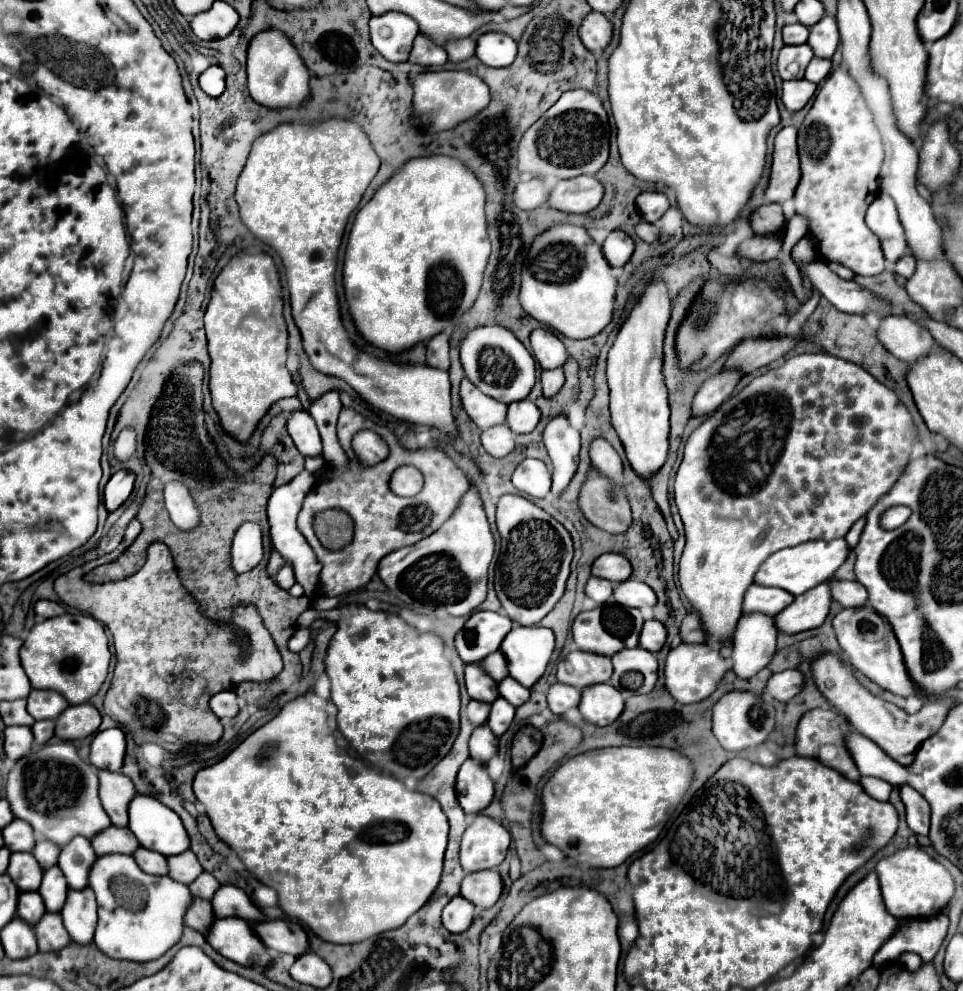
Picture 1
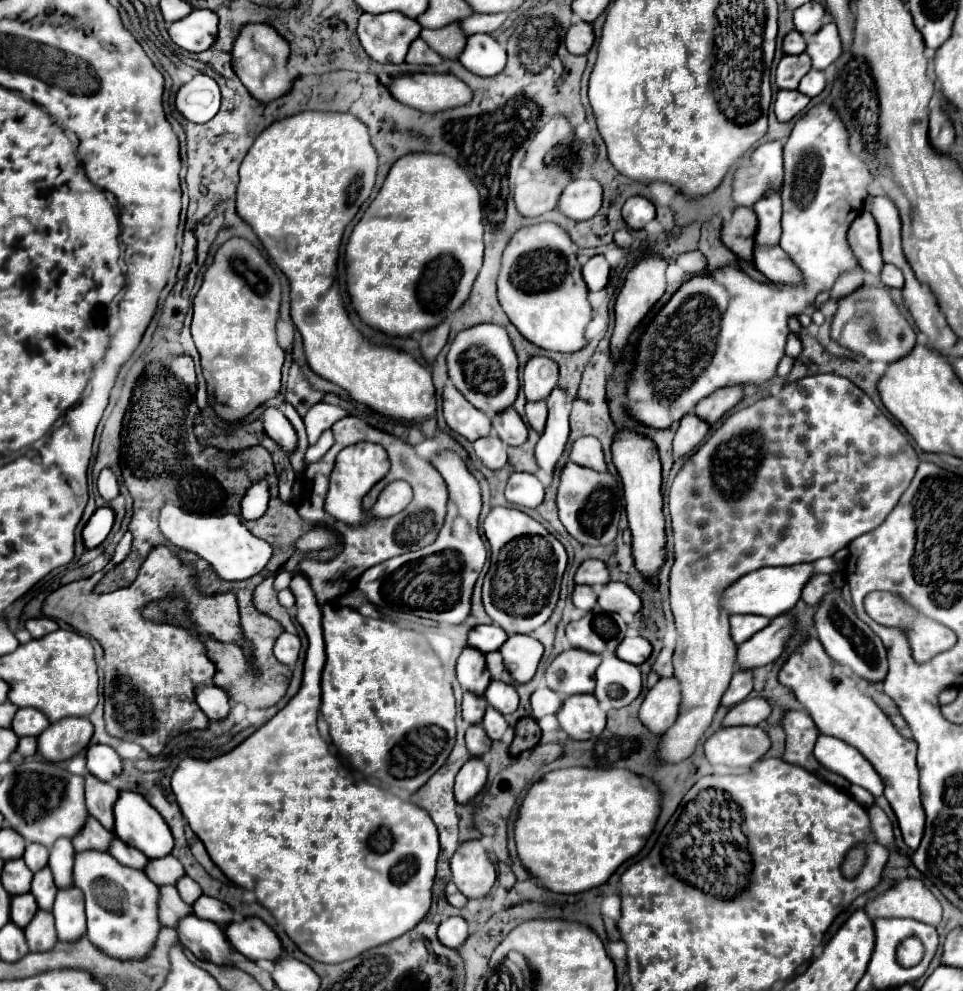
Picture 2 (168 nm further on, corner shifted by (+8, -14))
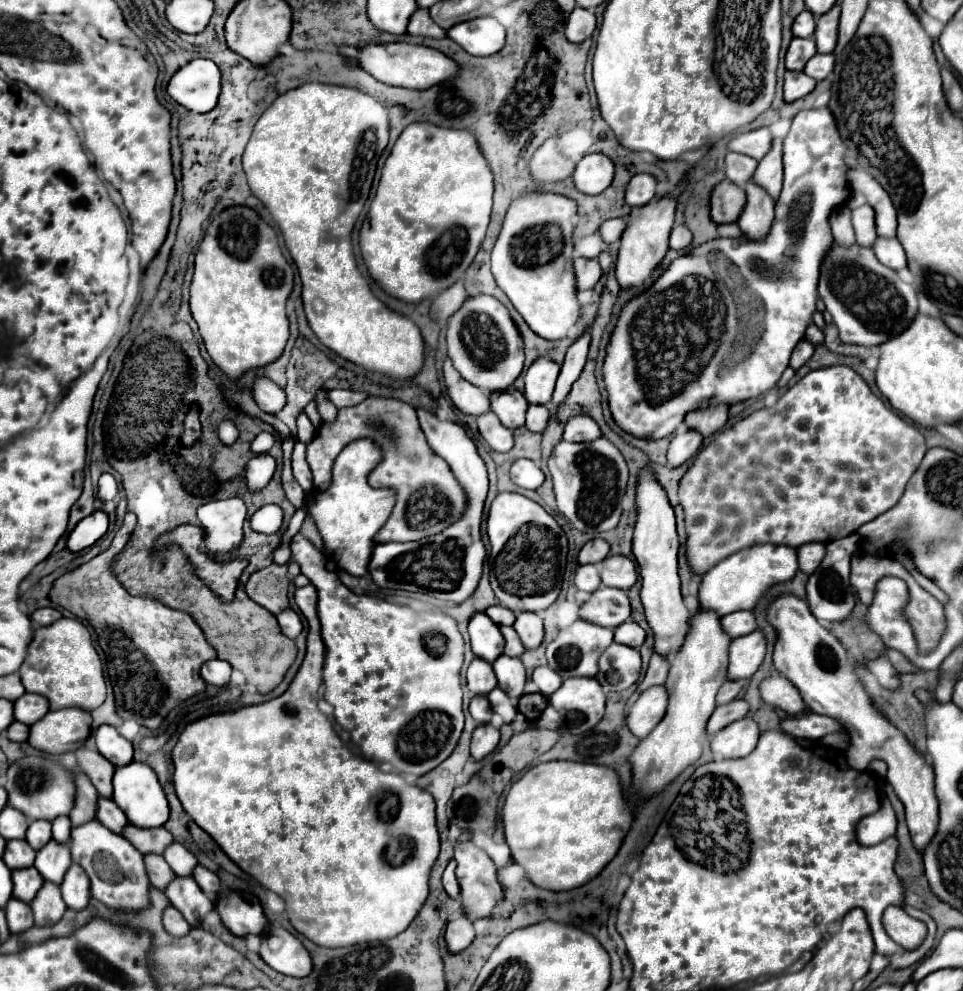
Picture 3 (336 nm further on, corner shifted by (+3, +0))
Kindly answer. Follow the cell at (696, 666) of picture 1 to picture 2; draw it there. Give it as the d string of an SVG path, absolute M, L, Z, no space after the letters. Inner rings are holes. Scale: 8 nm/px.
M674 678L658 680L656 686L650 688L646 698L642 700L638 718L652 734L664 734L676 720L678 704L680 690L676 686L676 680Z

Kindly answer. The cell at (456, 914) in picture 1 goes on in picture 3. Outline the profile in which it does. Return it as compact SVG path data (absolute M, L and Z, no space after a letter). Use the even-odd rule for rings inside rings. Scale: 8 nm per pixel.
M465 914L455 920L449 920L445 940L451 952L461 952L473 942L473 938L475 938L475 928L473 928L473 922Z

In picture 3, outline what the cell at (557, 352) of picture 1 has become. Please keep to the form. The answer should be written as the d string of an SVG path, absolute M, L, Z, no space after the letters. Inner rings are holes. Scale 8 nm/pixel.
M535 360L525 374L525 396L531 404L551 402L555 380L559 376L559 364L553 360Z

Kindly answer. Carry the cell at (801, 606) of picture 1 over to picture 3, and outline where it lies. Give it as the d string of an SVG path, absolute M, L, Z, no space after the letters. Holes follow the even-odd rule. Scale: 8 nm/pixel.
M755 630L747 636L739 636L731 642L729 648L729 680L745 680L751 678L761 666L767 652L765 636Z

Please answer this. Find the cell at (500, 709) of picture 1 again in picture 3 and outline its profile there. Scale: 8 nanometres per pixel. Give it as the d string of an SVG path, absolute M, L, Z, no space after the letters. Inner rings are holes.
M495 688L493 692L489 692L489 694L487 694L487 698L489 698L489 702L491 702L493 712L495 712L495 714L499 714L499 716L503 718L503 722L505 722L505 724L509 724L509 722L515 718L517 708L511 704L509 696L507 696L501 688Z

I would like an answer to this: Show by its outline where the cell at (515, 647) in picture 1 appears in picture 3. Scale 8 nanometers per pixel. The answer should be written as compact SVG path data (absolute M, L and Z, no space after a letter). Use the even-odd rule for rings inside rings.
M533 612L517 614L513 628L519 634L525 650L533 650L533 648L541 646L545 632L543 632L543 620L537 614L533 614Z

